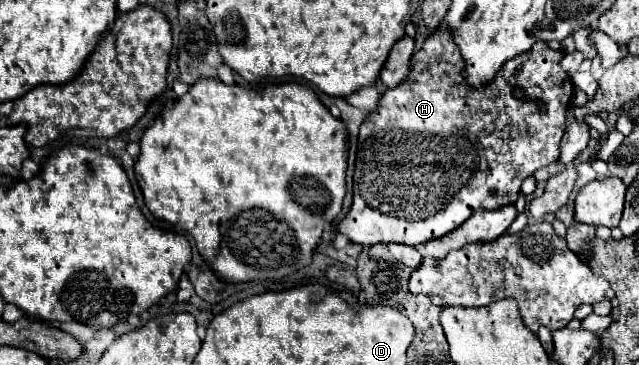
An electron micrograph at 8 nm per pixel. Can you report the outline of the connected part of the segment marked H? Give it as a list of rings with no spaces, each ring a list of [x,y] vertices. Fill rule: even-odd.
[[[440,28],[434,32],[412,56],[408,78],[396,88],[388,88],[376,110],[370,112],[360,126],[352,186],[354,200],[336,230],[360,246],[378,242],[416,246],[452,232],[476,210],[514,204],[522,180],[532,176],[534,170],[556,162],[560,156],[560,140],[566,128],[564,112],[572,102],[574,90],[570,76],[560,68],[562,56],[562,50],[552,50],[546,42],[538,42],[532,50],[508,60],[496,80],[486,88],[474,90],[462,78],[462,56],[448,30]],[[516,88],[520,88],[528,100],[516,98]],[[536,100],[544,102],[546,114],[538,112]]]

